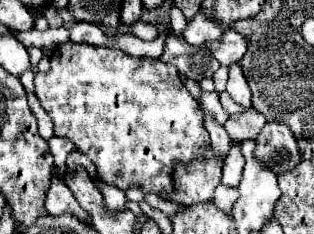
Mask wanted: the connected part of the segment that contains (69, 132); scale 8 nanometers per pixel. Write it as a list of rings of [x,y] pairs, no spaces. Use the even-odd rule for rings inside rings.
[[[67,41],[51,55],[51,71],[35,73],[35,95],[39,97],[41,107],[51,117],[55,135],[73,141],[79,151],[95,163],[101,179],[109,185],[117,185],[123,191],[131,185],[141,187],[141,191],[171,191],[173,165],[177,161],[189,163],[191,159],[195,159],[195,153],[199,149],[209,145],[209,133],[203,127],[203,111],[185,89],[179,71],[175,71],[175,67],[167,63],[159,63],[157,59],[129,57],[121,51],[111,55],[107,47],[77,45]]]

